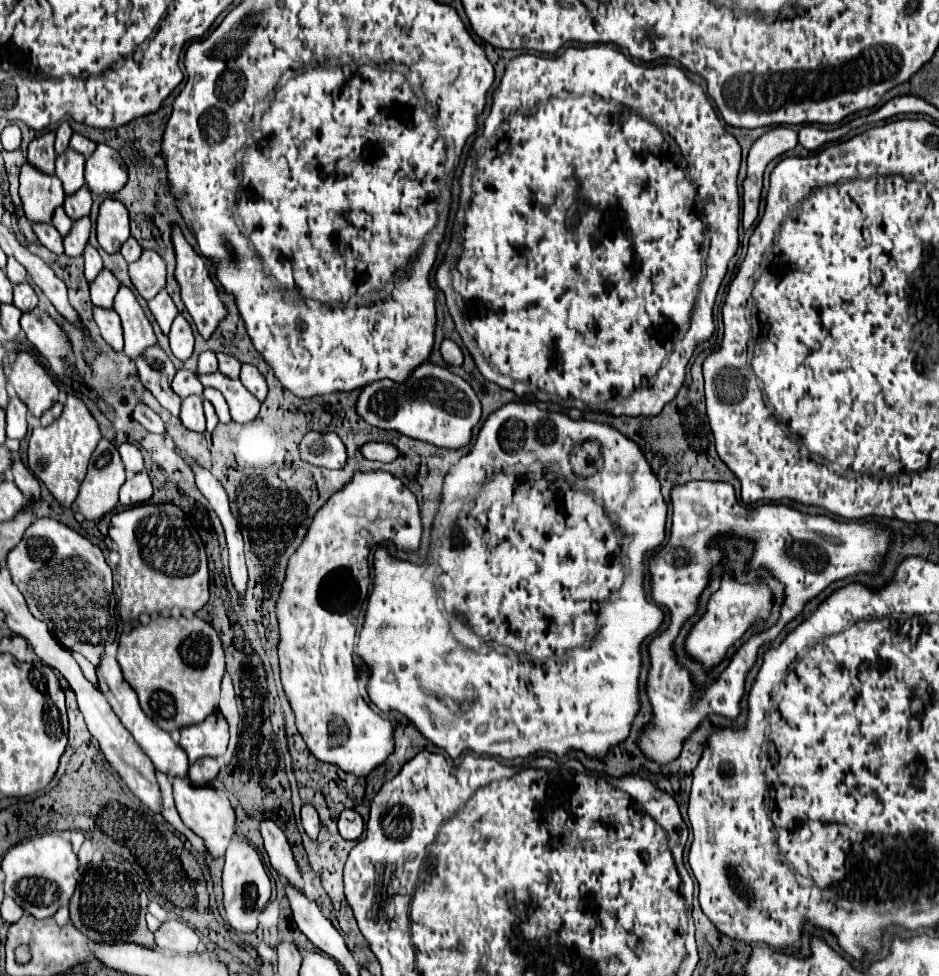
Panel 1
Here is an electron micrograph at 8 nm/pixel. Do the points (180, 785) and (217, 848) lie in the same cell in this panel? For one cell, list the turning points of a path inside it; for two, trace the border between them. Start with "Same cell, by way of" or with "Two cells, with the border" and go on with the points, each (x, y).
Same cell, by way of (215, 820)

